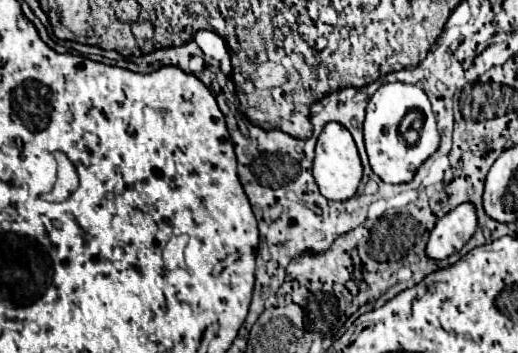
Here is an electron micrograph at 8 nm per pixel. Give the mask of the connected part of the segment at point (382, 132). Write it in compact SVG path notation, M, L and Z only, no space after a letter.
M385 83L377 89L367 105L363 131L371 169L385 183L409 183L421 163L437 151L441 139L427 95L417 85L405 83Z

